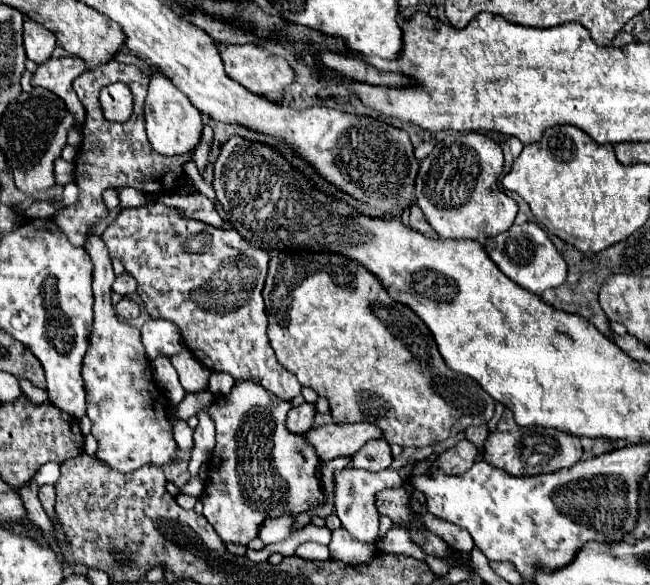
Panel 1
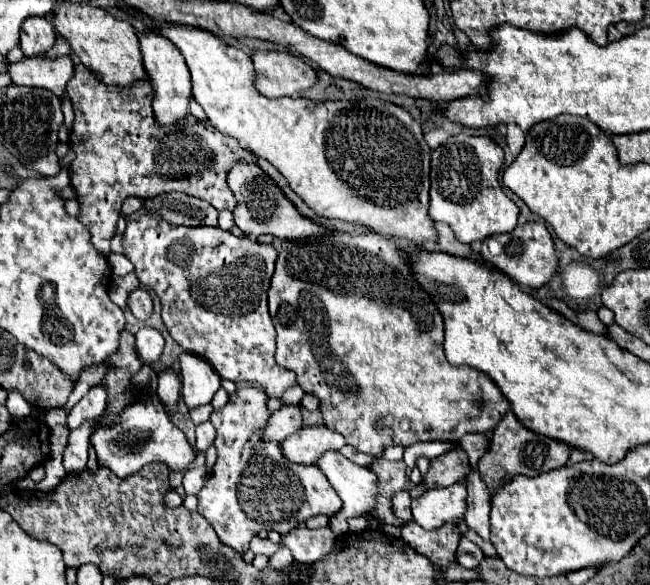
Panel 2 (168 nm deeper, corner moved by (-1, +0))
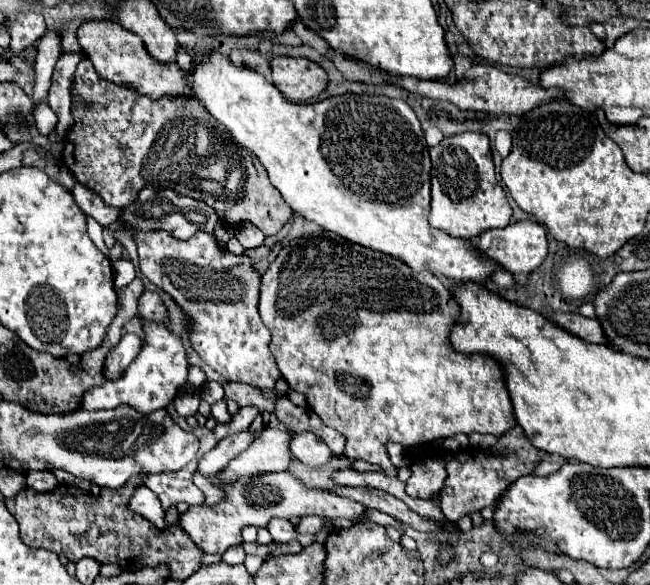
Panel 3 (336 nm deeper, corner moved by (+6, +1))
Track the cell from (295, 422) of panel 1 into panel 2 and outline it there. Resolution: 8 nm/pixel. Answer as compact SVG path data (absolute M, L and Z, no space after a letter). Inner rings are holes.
M281 406L277 412L269 416L267 426L263 430L263 440L279 442L279 440L285 440L289 434L297 432L299 428L301 428L299 406Z

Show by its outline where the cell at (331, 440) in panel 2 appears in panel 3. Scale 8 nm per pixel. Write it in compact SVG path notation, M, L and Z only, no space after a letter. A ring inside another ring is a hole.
M268 429L244 453L240 453L220 475L222 483L232 483L242 475L258 475L266 471L284 471L292 461L288 443L290 431Z

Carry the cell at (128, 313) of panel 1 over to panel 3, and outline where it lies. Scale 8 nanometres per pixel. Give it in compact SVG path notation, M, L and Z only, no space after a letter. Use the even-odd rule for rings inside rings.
M144 291L138 297L138 317L148 319L148 321L162 321L166 317L162 301L160 301L160 297L156 293Z

